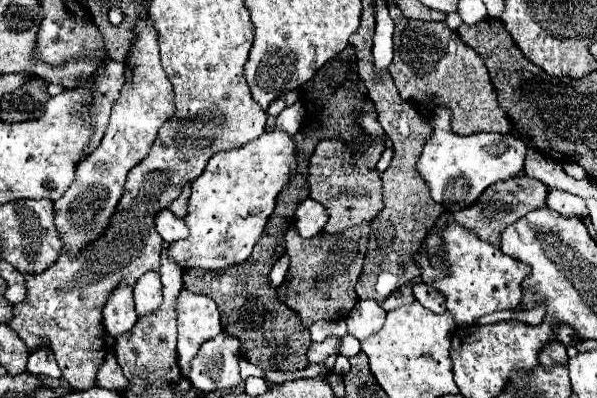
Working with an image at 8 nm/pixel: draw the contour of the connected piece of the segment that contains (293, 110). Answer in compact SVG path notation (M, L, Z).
M298 100L296 104L292 104L280 112L280 116L276 118L276 128L290 132L290 134L296 134L302 122L304 122L304 106Z

